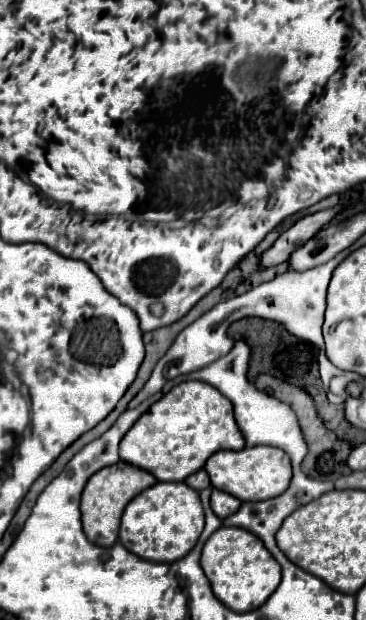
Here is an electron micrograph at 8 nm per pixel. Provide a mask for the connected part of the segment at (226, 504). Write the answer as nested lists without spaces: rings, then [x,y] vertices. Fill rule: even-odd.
[[[218,489],[212,491],[210,505],[212,505],[212,511],[216,513],[216,517],[220,517],[220,519],[236,513],[238,507],[240,507],[240,503],[242,503],[242,501],[234,499],[232,495],[228,495],[228,493],[224,493],[224,491],[218,491]]]

